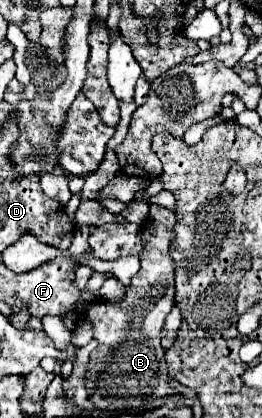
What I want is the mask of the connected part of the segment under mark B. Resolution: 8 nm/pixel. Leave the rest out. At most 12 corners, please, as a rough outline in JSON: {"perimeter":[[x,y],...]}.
{"perimeter":[[151,205],[121,303],[93,301],[89,397],[163,397],[175,213]]}

